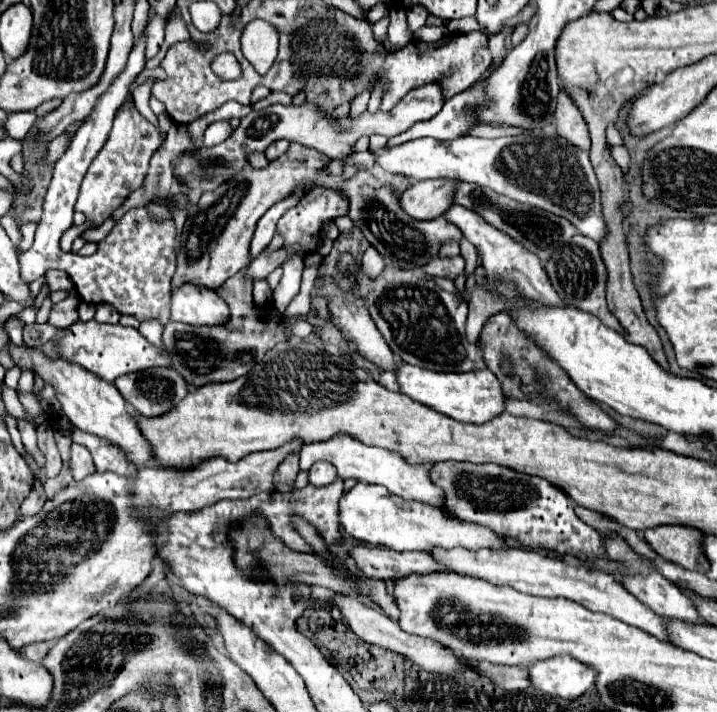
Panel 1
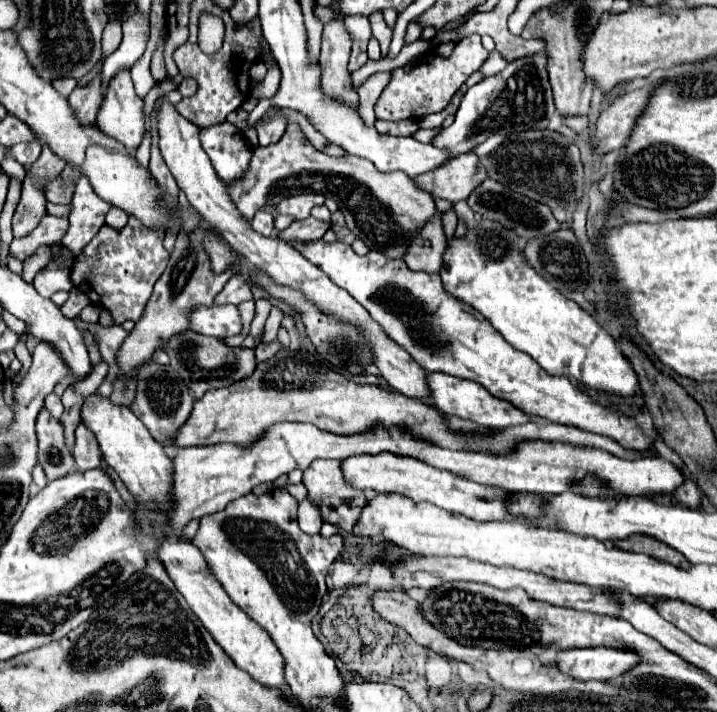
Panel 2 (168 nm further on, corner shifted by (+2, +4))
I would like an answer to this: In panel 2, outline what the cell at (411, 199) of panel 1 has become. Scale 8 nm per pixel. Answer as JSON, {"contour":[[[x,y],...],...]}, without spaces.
{"contour":[[[468,152],[432,172],[426,172],[424,176],[416,176],[414,180],[422,190],[454,204],[458,200],[468,200],[474,188],[480,186],[486,178],[488,172],[484,172],[484,166],[476,160],[476,154]]]}

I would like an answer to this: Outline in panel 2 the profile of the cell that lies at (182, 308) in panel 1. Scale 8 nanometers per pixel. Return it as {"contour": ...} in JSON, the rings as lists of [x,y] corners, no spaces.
{"contour":[[[202,306],[190,316],[190,328],[198,334],[224,340],[242,332],[242,320],[236,306]]]}

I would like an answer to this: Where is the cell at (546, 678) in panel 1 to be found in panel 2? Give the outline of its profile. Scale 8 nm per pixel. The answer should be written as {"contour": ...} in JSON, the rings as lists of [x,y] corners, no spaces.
{"contour":[[[576,648],[558,652],[556,666],[560,672],[578,680],[620,678],[640,662],[640,654],[630,648]]]}

